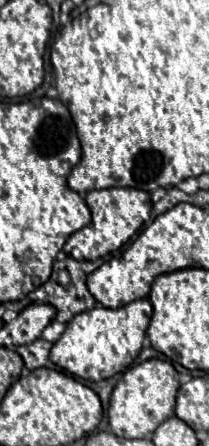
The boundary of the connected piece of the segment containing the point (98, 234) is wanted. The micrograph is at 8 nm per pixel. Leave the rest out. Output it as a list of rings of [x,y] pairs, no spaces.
[[[105,188],[105,190],[91,190],[89,196],[89,210],[91,210],[91,224],[71,234],[63,246],[63,250],[73,256],[75,260],[97,260],[109,252],[119,250],[125,242],[133,238],[133,234],[151,218],[151,196],[145,190],[137,188]]]

